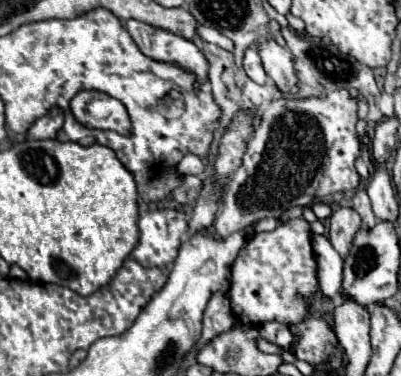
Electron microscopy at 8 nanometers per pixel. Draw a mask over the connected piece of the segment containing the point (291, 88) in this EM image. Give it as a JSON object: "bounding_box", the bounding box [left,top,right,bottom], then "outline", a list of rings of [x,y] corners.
{"bounding_box":[258,40,296,92],"outline":[[[260,40],[258,54],[262,58],[266,74],[276,82],[282,92],[296,92],[296,72],[292,66],[292,54],[276,40]]]}

